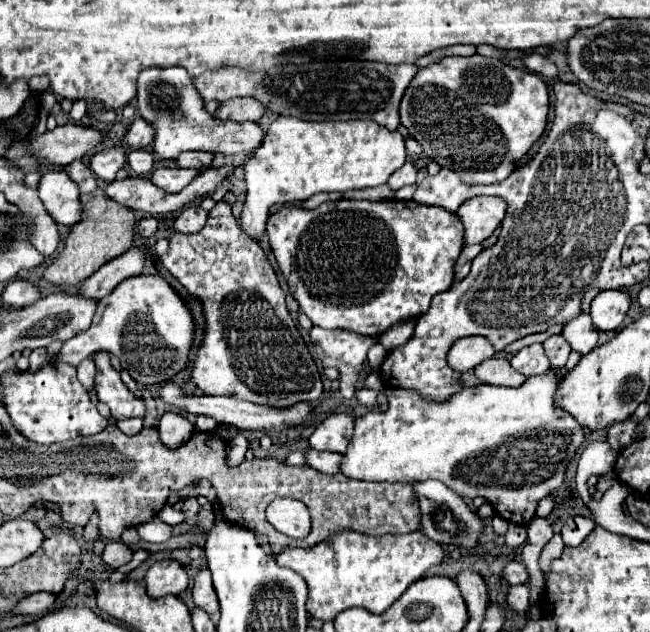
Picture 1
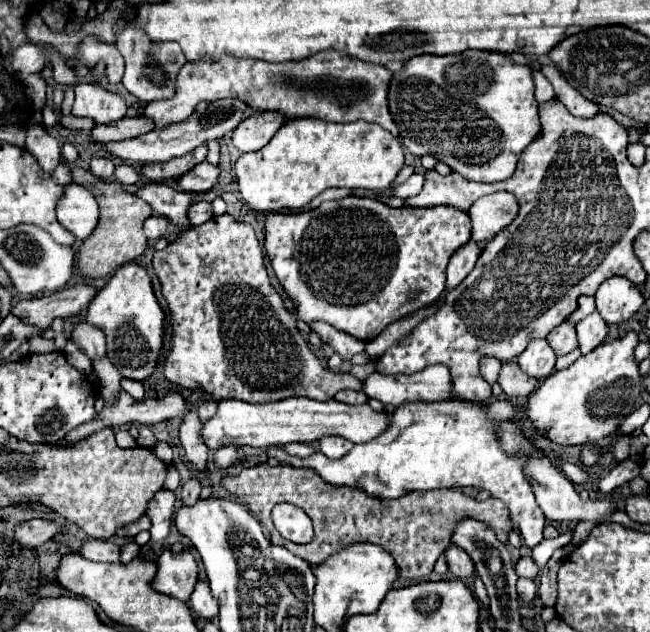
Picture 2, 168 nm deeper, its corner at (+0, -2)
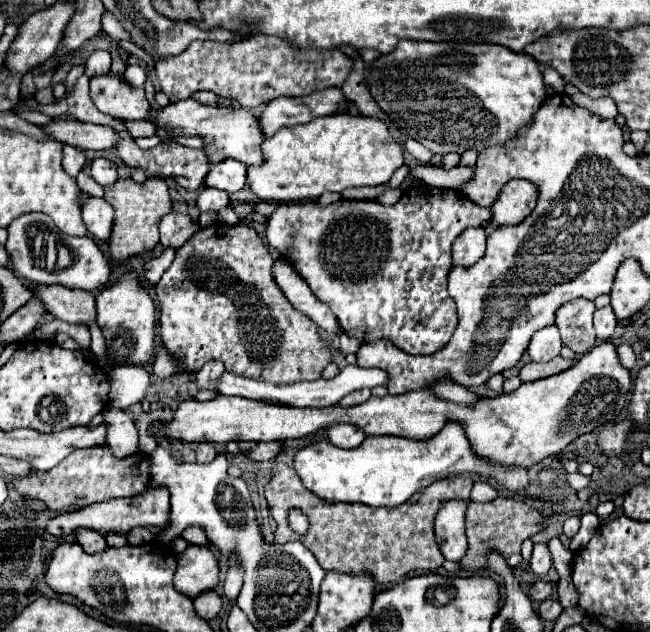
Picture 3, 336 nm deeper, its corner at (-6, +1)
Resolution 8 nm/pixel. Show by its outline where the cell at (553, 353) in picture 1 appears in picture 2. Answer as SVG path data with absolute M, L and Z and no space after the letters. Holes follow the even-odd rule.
M562 323L560 327L554 327L554 331L550 331L550 335L546 337L546 341L550 343L550 347L554 349L554 353L560 357L560 355L566 355L570 353L572 349L578 347L578 341L576 341L576 331L574 331L574 325L570 323Z

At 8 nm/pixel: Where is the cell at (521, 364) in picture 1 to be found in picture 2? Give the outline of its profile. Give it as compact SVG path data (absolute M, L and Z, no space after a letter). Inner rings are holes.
M546 339L530 341L528 347L518 355L520 369L534 379L546 379L548 375L552 375L554 363L556 363L556 355L546 343Z

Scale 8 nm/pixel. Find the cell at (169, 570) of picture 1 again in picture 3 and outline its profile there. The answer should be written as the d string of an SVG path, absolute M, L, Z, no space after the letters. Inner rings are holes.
M188 546L178 556L174 586L178 592L196 598L202 592L214 590L220 582L220 564L214 552L206 546Z

